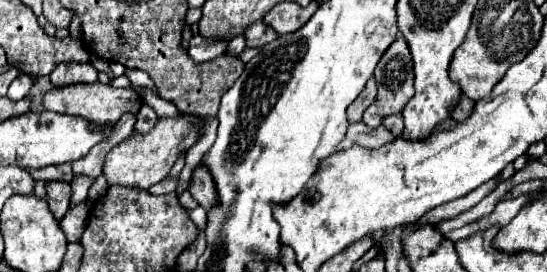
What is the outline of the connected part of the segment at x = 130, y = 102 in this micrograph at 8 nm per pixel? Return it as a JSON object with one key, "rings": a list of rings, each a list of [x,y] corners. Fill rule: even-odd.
{"rings":[[[94,82],[94,84],[74,84],[74,86],[64,86],[64,88],[52,88],[44,96],[44,108],[60,114],[76,114],[82,118],[88,118],[92,126],[104,126],[104,122],[112,122],[112,126],[120,120],[122,114],[132,112],[138,114],[142,102],[140,96],[130,90],[130,88],[110,88],[106,84]]]}

